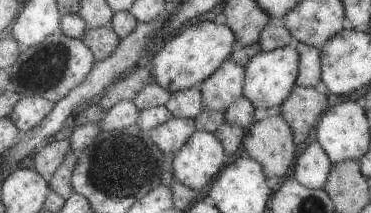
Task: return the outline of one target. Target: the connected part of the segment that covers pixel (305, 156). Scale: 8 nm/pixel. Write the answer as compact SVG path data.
M312 142L296 157L291 178L309 189L320 189L332 166L322 147Z

